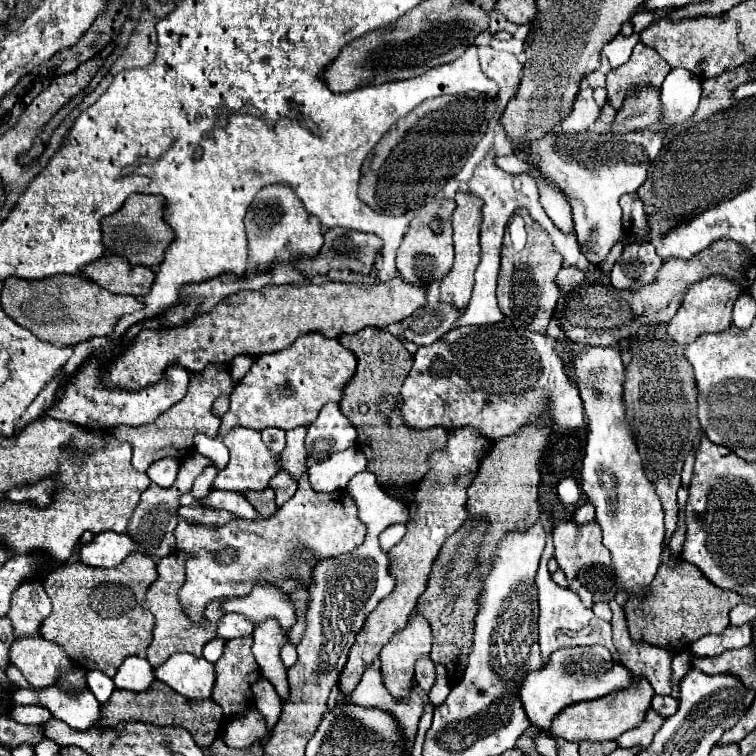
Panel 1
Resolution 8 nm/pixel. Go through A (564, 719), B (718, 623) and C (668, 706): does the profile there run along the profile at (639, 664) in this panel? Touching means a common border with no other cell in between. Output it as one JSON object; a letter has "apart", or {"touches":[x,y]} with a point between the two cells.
{"A":{"touches":[648,680]},"B":{"touches":[643,640]},"C":{"touches":[662,694]}}

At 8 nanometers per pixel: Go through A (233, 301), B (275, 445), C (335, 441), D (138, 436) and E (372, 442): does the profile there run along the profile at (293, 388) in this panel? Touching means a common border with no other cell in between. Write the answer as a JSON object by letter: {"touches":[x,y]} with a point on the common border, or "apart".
{"A":{"touches":[295,339]},"B":{"touches":[275,427]},"C":{"touches":[319,411]},"D":{"touches":[219,426]},"E":{"touches":[356,366]}}

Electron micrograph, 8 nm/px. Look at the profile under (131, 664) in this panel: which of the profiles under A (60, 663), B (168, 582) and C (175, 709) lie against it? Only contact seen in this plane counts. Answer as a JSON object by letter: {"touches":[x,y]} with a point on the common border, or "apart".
{"A":"apart","B":{"touches":[149,663]},"C":{"touches":[136,691]}}

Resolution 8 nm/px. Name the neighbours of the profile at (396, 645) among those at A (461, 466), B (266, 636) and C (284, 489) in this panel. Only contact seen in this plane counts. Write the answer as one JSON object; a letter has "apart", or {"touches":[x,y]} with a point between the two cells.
{"A":{"touches":[395,632]},"B":"apart","C":"apart"}

